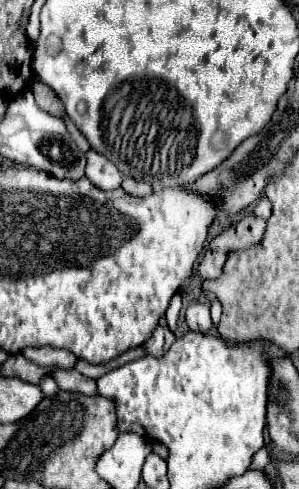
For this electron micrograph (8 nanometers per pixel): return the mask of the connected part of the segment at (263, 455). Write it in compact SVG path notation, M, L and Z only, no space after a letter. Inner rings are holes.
M261 447L253 457L251 457L251 465L249 469L263 469L269 463L269 451L265 447Z

